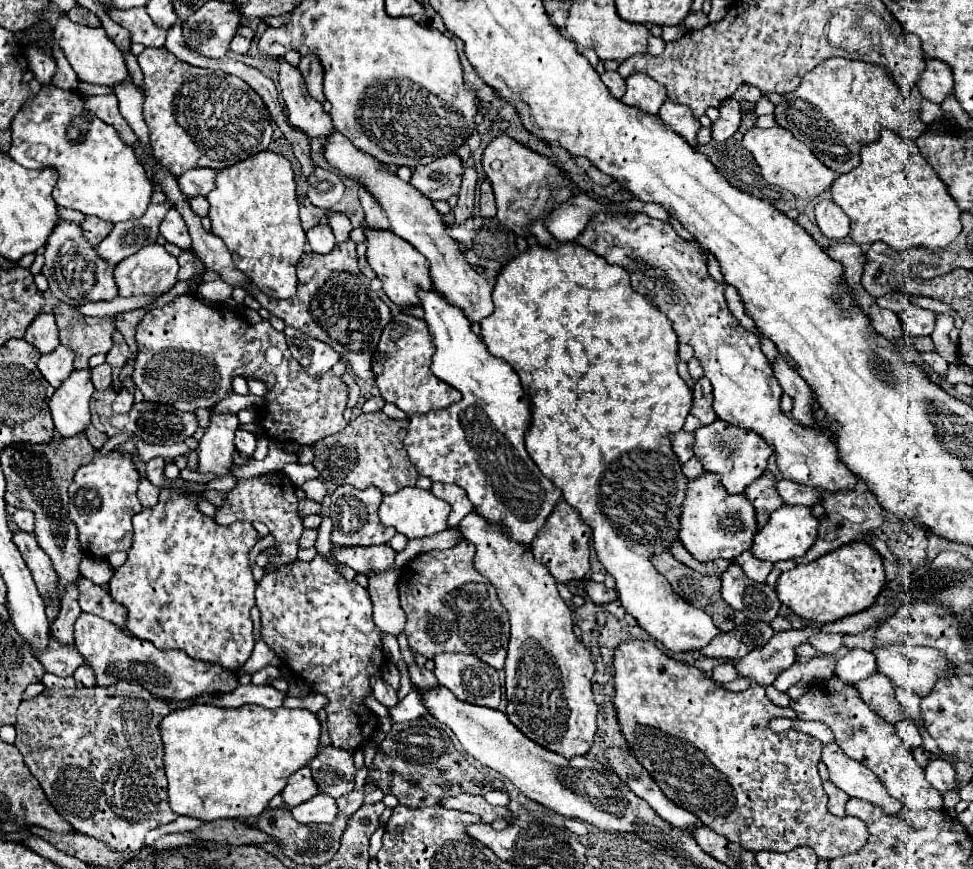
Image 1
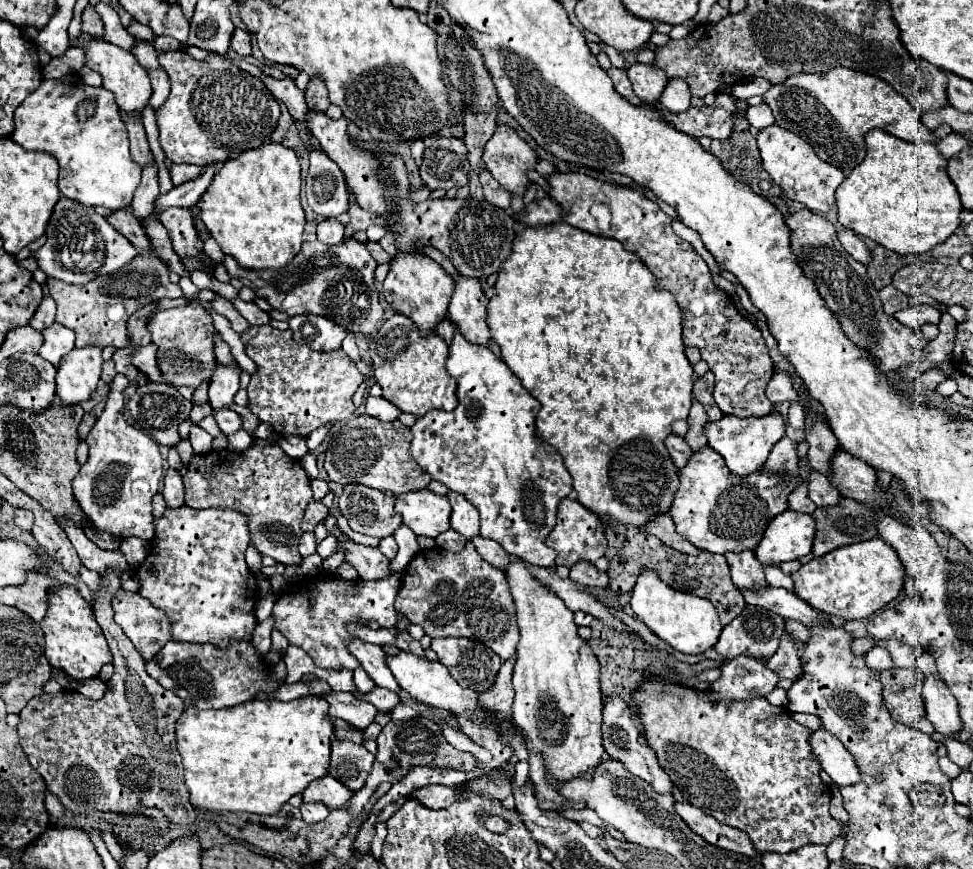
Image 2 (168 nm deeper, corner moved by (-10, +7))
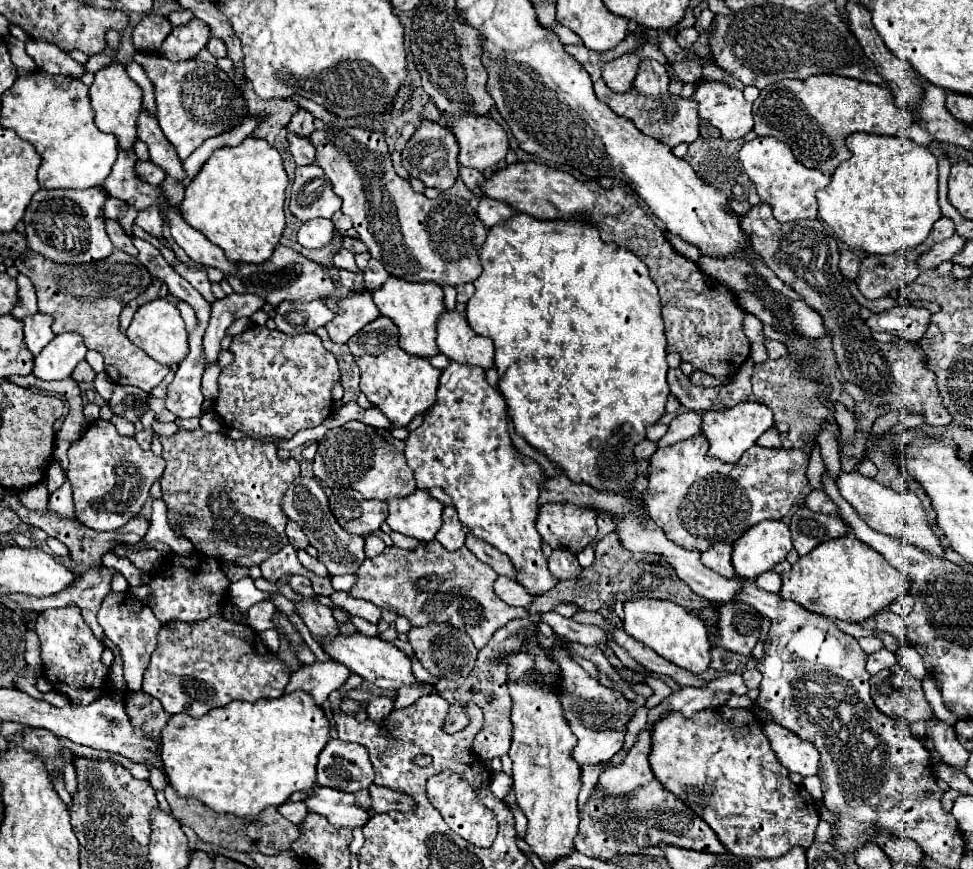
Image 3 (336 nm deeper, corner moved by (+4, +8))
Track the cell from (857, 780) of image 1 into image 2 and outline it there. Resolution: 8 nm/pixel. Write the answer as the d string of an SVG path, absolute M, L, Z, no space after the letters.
M818 729L818 731L810 733L808 743L810 743L812 755L820 763L820 769L826 771L838 787L858 781L858 769L854 767L854 759L842 747L842 743L838 743L838 739L834 739L832 735L826 735L826 731Z

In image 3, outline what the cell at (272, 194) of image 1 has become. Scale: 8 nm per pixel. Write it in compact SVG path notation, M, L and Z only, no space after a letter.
M246 138L236 148L220 148L202 166L196 178L186 186L186 196L182 202L184 218L190 226L200 230L210 242L218 244L230 262L266 262L274 254L274 246L280 242L284 220L284 190L288 186L288 176L282 164L282 156L266 140Z

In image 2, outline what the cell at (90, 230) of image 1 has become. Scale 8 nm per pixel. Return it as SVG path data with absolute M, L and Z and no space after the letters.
M128 209L112 213L110 217L106 217L106 221L116 231L120 231L136 249L148 249L150 247L150 241L146 239L146 233L142 231L142 225L138 223L138 219L134 219L132 213L128 213Z

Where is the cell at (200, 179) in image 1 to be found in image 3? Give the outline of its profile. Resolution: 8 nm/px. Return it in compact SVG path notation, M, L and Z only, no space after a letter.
M140 162L138 166L136 166L136 174L140 176L140 178L144 178L148 184L162 184L164 182L164 170L160 170L160 166L156 166L154 162Z

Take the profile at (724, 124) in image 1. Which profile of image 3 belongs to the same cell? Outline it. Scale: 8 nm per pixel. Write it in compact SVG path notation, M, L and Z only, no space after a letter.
M602 78L594 82L594 92L616 114L632 120L636 124L636 128L642 130L646 136L652 136L652 138L668 144L670 148L678 146L680 142L690 144L696 138L700 138L700 116L698 116L698 110L696 110L696 102L692 102L692 100L686 100L686 98L674 96L674 94L670 94L666 98L644 98L638 90L616 94L608 86L604 86Z

